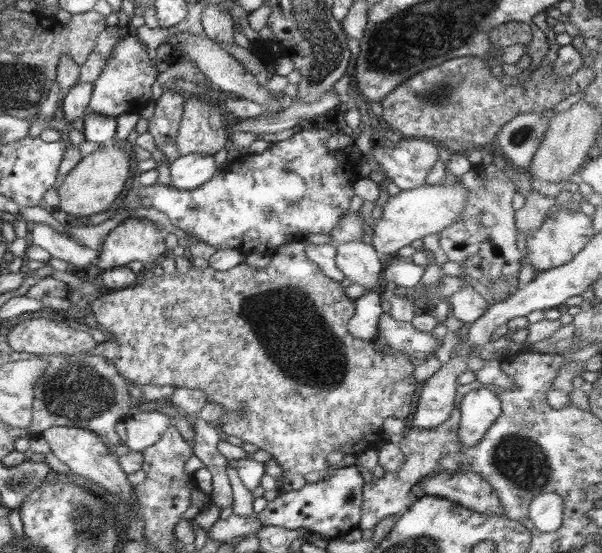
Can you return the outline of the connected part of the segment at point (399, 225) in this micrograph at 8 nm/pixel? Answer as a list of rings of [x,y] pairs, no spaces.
[[[439,146],[439,159],[445,164],[445,176],[441,184],[426,184],[414,189],[401,190],[398,194],[390,196],[384,206],[376,207],[372,225],[372,243],[380,255],[398,251],[408,252],[412,241],[440,233],[462,216],[462,210],[468,203],[466,201],[468,189],[462,185],[462,179],[456,179],[447,169],[447,161],[452,154],[446,147]]]

